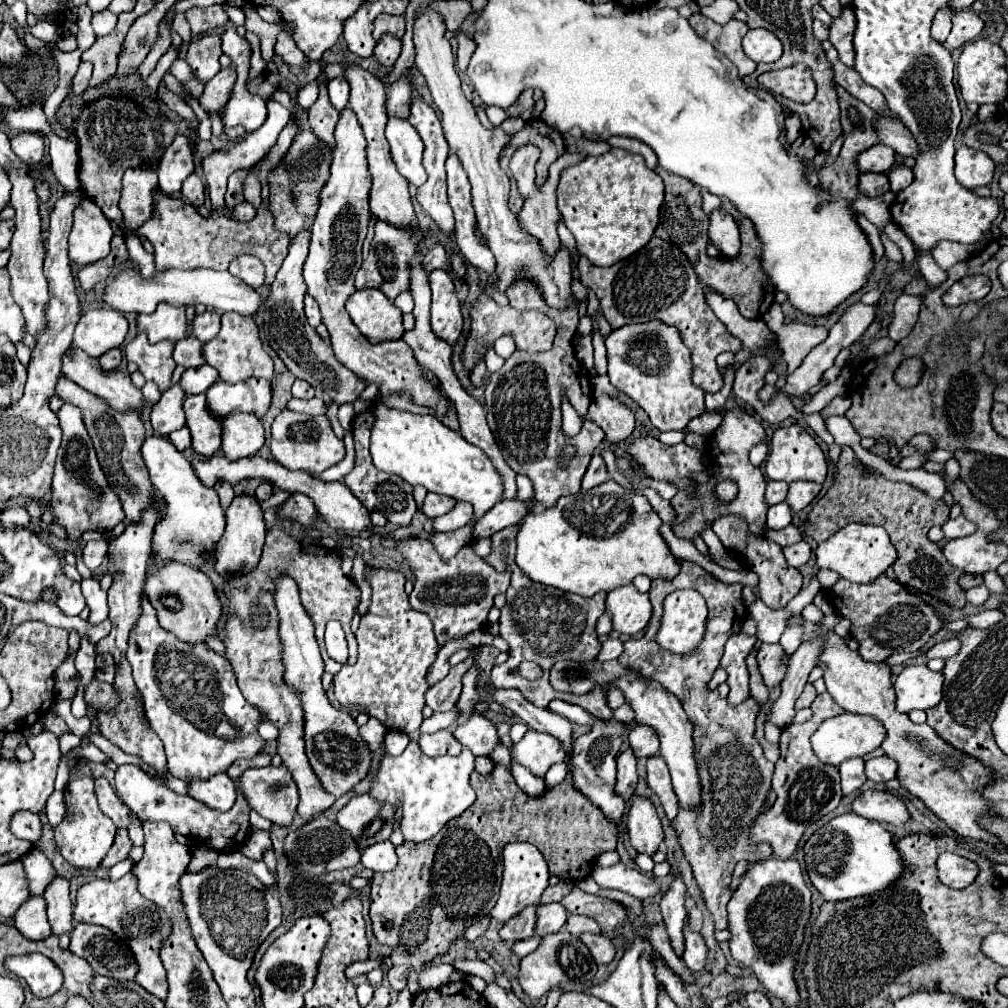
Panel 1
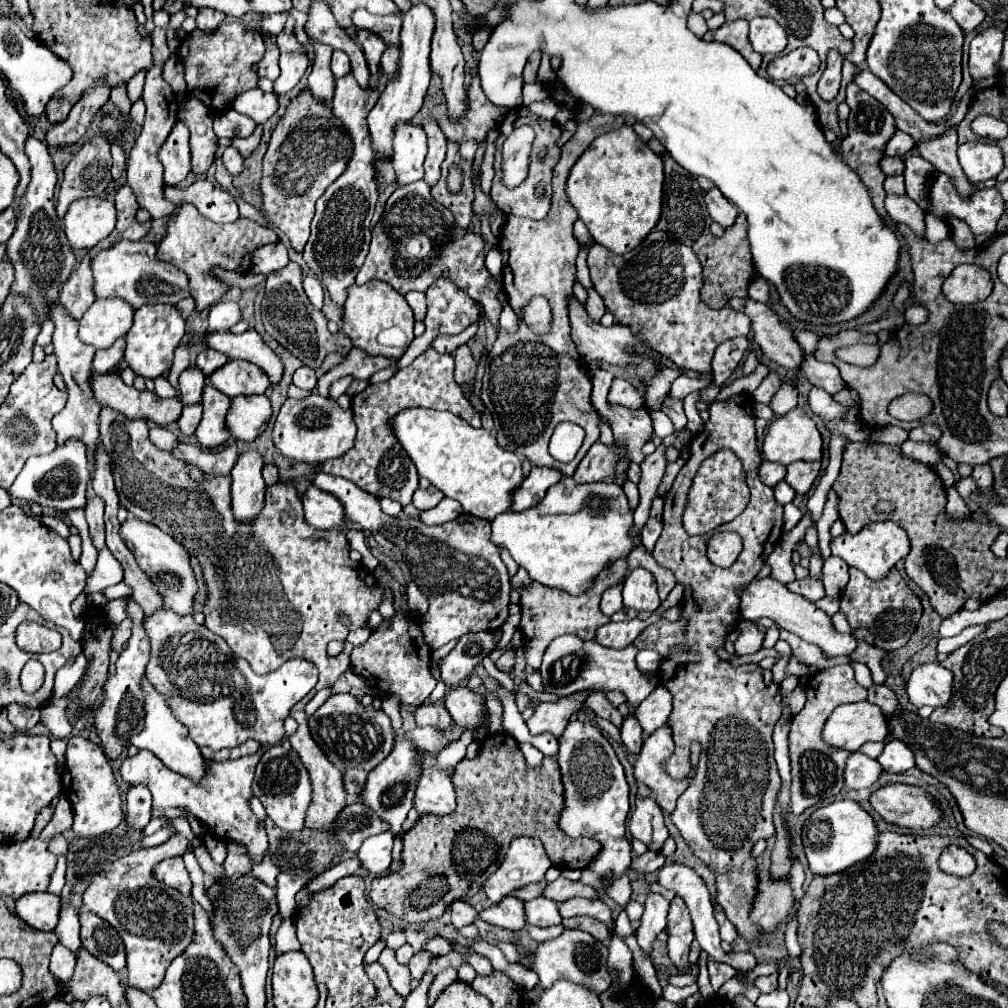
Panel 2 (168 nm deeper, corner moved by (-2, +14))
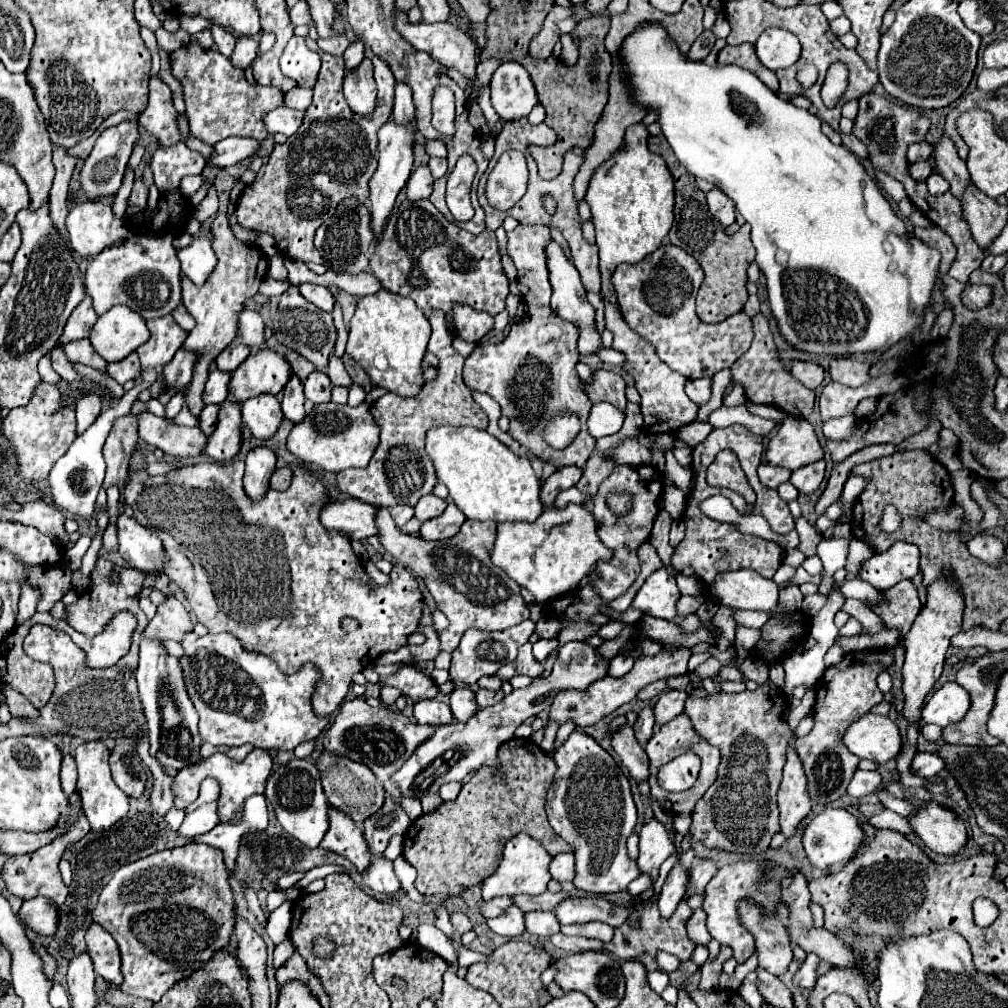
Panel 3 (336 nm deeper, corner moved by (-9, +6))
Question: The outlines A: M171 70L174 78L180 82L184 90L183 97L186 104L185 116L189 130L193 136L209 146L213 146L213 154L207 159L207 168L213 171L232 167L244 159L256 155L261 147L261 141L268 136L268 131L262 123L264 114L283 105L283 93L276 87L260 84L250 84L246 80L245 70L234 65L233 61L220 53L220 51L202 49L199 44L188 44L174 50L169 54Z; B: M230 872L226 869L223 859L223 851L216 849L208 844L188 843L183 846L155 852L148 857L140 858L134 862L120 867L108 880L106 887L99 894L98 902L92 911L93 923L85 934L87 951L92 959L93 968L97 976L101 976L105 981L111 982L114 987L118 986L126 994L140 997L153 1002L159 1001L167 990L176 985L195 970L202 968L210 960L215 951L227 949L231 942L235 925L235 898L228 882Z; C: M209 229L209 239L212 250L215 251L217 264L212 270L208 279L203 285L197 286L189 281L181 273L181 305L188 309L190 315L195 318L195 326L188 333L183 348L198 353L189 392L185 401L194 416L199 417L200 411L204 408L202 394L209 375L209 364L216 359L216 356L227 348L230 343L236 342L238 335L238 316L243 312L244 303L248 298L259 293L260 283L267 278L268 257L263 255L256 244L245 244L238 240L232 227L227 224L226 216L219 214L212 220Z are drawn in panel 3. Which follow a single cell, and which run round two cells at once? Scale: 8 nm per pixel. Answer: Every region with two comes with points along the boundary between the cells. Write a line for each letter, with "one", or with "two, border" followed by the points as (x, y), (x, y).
A: two, border (260, 141), (254, 136), (228, 136), (212, 145)
B: two, border (93, 923), (101, 925), (117, 943), (120, 954), (120, 973), (123, 976), (120, 986)
C: one

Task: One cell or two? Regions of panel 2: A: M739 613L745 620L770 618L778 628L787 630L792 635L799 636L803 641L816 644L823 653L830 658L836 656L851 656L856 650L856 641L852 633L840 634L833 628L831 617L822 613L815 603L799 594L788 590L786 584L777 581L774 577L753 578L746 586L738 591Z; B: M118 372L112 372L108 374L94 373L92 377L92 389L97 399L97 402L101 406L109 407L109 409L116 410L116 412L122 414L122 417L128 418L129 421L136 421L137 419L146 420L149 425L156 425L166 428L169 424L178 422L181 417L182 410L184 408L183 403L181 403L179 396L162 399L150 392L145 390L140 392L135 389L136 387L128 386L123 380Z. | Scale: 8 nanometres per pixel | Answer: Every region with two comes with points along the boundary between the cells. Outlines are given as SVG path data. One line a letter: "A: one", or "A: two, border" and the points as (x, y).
A: one
B: one

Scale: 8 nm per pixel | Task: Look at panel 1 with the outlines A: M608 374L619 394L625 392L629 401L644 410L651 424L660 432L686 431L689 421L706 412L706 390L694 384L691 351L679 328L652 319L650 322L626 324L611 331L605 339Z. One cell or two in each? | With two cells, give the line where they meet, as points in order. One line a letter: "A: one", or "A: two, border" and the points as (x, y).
A: one

